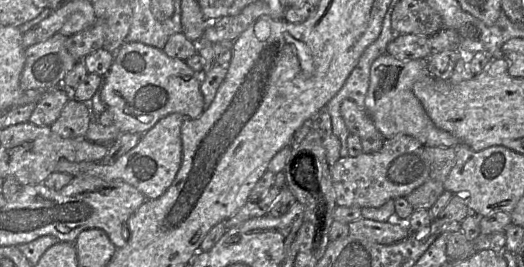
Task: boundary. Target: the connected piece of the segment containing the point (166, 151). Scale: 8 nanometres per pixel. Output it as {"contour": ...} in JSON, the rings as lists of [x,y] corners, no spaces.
{"contour":[[[172,113],[161,118],[151,129],[143,133],[138,143],[110,165],[98,161],[70,162],[60,160],[54,172],[64,172],[78,177],[90,175],[104,180],[120,180],[140,191],[149,199],[160,197],[173,183],[182,162],[181,125],[184,117]]]}

